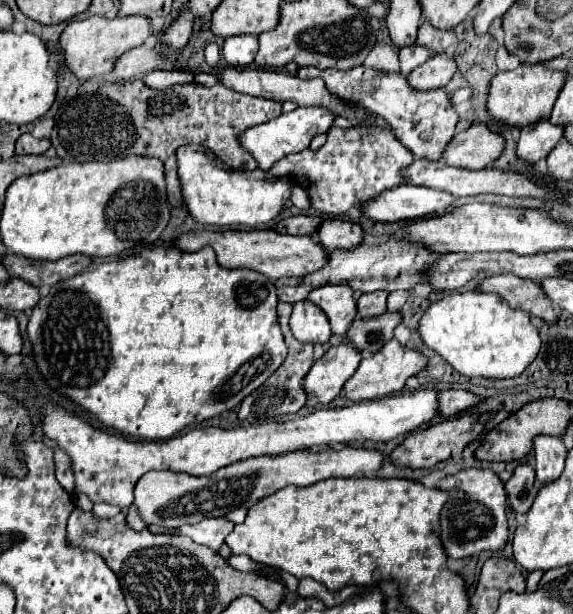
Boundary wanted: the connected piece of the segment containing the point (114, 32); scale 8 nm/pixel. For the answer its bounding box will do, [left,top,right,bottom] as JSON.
[59,16,151,80]

